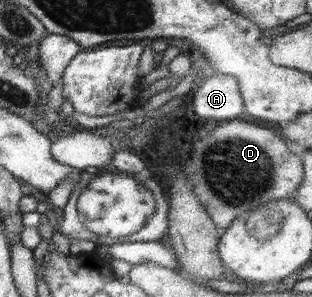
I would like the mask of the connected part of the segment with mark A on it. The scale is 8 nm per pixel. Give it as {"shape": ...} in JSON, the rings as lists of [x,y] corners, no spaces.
{"shape":[[[213,73],[193,93],[193,112],[201,120],[223,122],[237,118],[244,111],[236,80],[231,75]]]}

